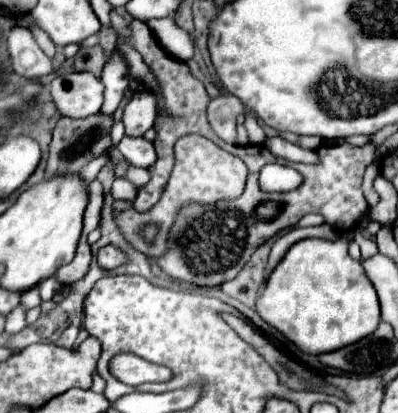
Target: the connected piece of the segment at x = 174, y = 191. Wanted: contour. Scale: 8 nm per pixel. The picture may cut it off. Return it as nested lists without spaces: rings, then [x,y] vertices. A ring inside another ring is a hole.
[[[188,134],[188,136],[182,136],[174,146],[174,170],[172,170],[172,176],[170,176],[170,180],[168,180],[168,184],[162,192],[160,202],[148,212],[134,210],[132,202],[114,202],[114,206],[112,206],[114,222],[116,222],[118,230],[124,234],[124,238],[128,240],[130,246],[134,246],[138,252],[146,254],[148,258],[158,260],[168,252],[170,228],[176,220],[176,214],[184,206],[188,206],[192,202],[196,202],[196,204],[216,204],[220,200],[238,198],[244,192],[246,178],[248,178],[248,168],[244,166],[244,162],[240,158],[222,150],[220,146],[216,146],[214,142],[210,142],[204,136]],[[148,222],[156,222],[160,226],[160,234],[158,234],[158,240],[154,244],[148,244],[138,236],[140,224],[148,224]]]

